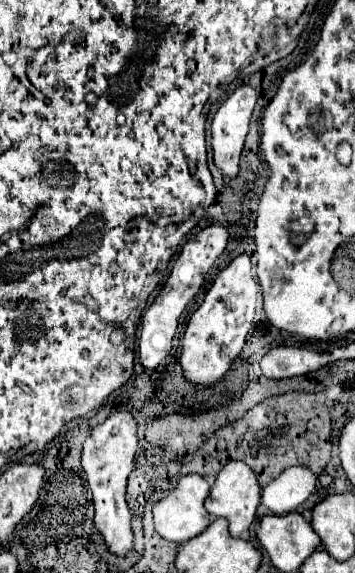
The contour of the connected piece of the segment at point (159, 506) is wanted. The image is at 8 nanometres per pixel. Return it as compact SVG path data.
M199 474L181 476L181 480L175 486L175 490L167 498L163 498L161 502L157 502L155 508L153 508L155 530L165 540L177 542L177 544L187 542L187 540L199 536L211 524L211 516L209 516L209 512L203 506L203 502L205 502L207 496L209 496L209 484L205 482L203 476L199 476Z

